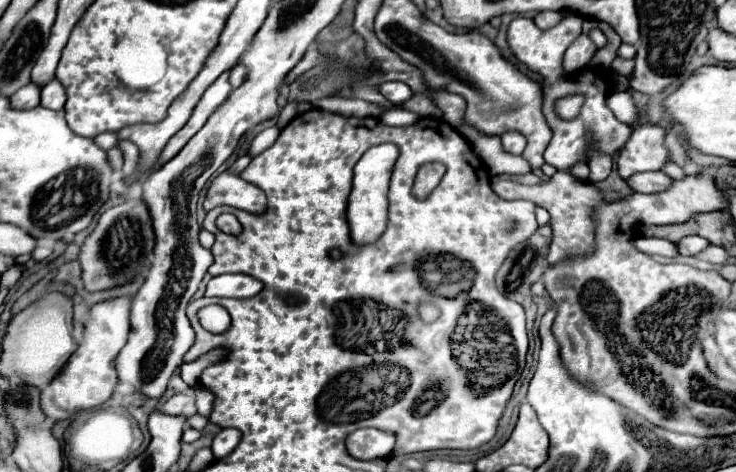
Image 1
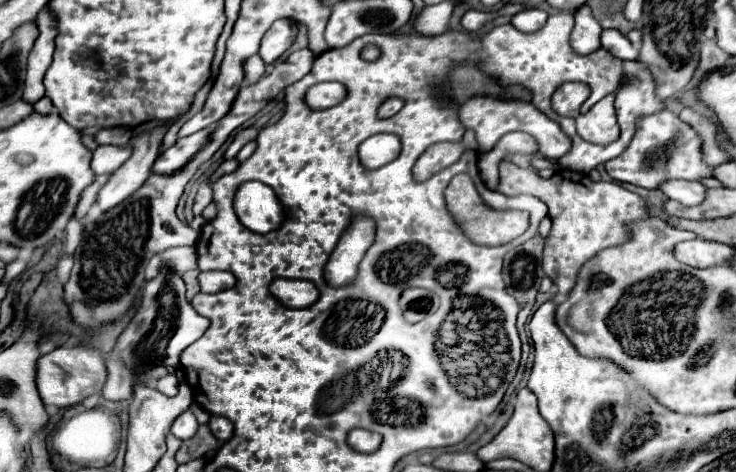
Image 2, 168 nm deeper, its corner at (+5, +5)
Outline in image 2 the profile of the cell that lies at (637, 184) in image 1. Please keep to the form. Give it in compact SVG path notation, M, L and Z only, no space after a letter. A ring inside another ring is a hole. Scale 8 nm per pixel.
M666 181L660 191L664 191L670 199L680 201L682 205L700 205L706 199L706 189L696 181Z

